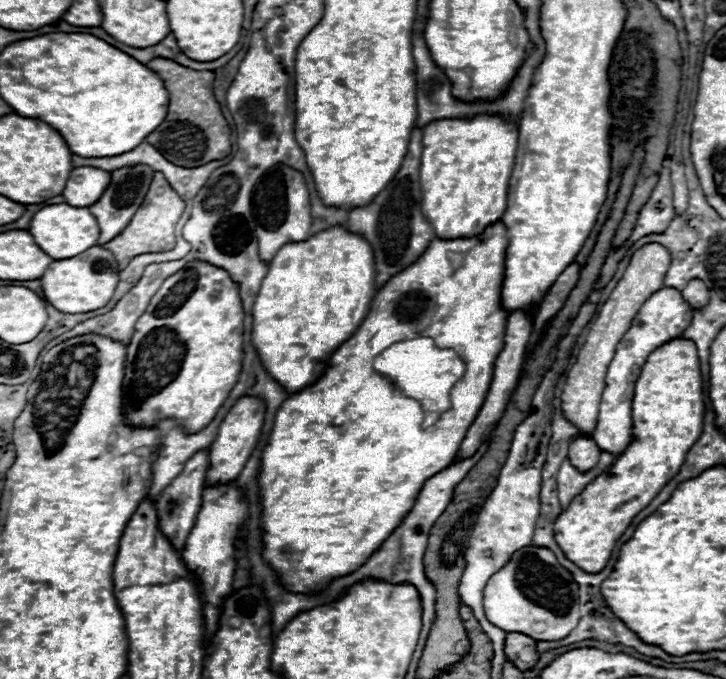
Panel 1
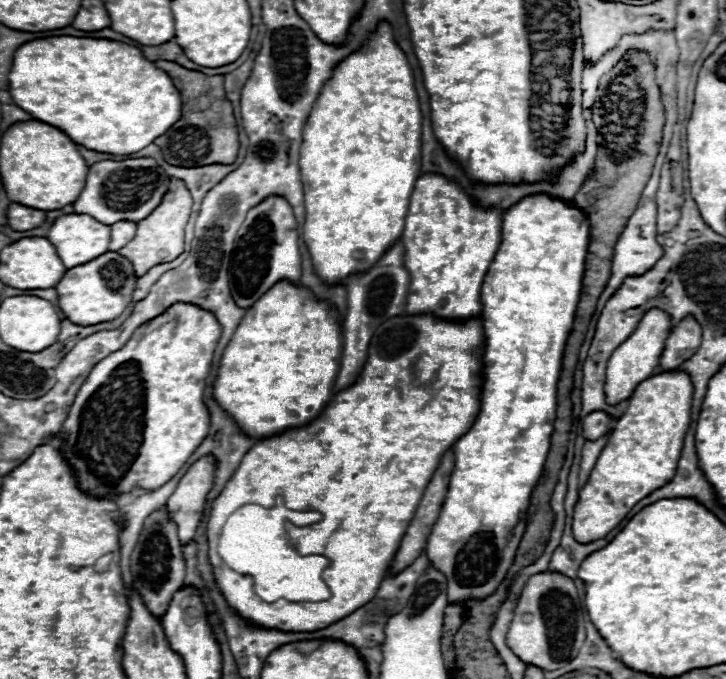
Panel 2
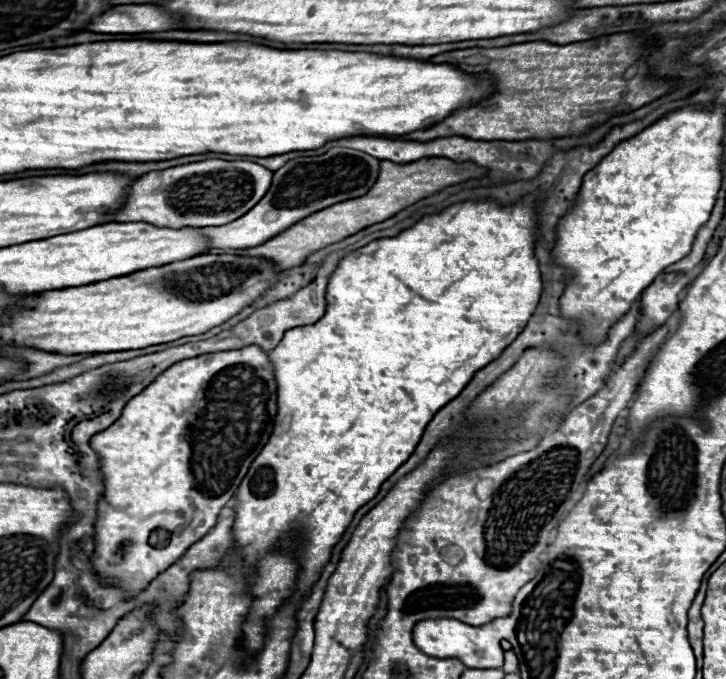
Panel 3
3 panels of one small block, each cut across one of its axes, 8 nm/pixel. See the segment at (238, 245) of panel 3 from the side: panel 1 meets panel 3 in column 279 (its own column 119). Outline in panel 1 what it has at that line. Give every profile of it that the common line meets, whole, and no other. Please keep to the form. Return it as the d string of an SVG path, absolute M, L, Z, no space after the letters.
M138 164L134 168L120 168L112 172L112 182L110 188L102 194L102 198L90 206L90 212L96 216L98 224L100 224L100 236L98 236L98 246L110 242L112 238L116 238L132 220L134 212L140 208L150 182L152 182L152 168L146 168L146 164Z

